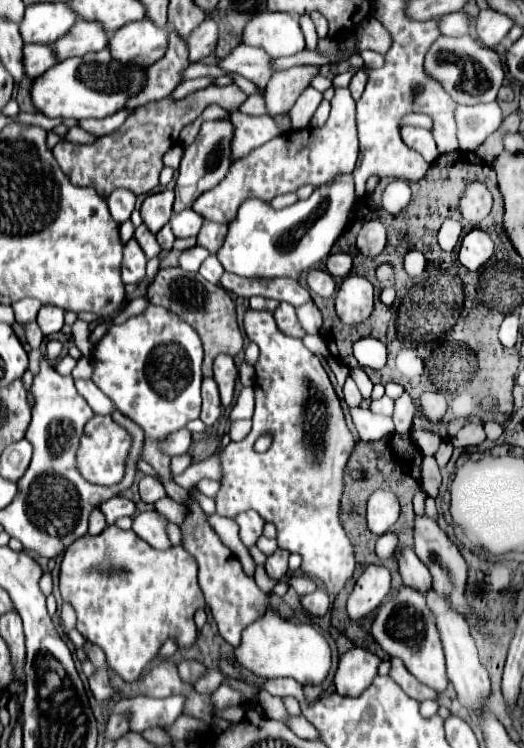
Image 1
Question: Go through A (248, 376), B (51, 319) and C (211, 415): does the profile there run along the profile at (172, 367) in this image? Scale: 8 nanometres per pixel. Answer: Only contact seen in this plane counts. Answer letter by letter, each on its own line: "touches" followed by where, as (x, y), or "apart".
A: apart
B: apart
C: touches (201, 397)

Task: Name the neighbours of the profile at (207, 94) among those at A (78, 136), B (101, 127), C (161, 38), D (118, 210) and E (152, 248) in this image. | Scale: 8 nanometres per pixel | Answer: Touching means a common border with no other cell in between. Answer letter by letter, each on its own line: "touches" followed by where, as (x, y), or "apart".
A: touches (79, 143)
B: touches (120, 127)
C: apart
D: touches (124, 188)
E: apart

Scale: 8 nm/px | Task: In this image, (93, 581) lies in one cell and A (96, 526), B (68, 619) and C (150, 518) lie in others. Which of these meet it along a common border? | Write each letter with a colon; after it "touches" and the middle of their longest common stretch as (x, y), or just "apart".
A: touches (99, 532)
B: touches (73, 609)
C: touches (148, 542)

